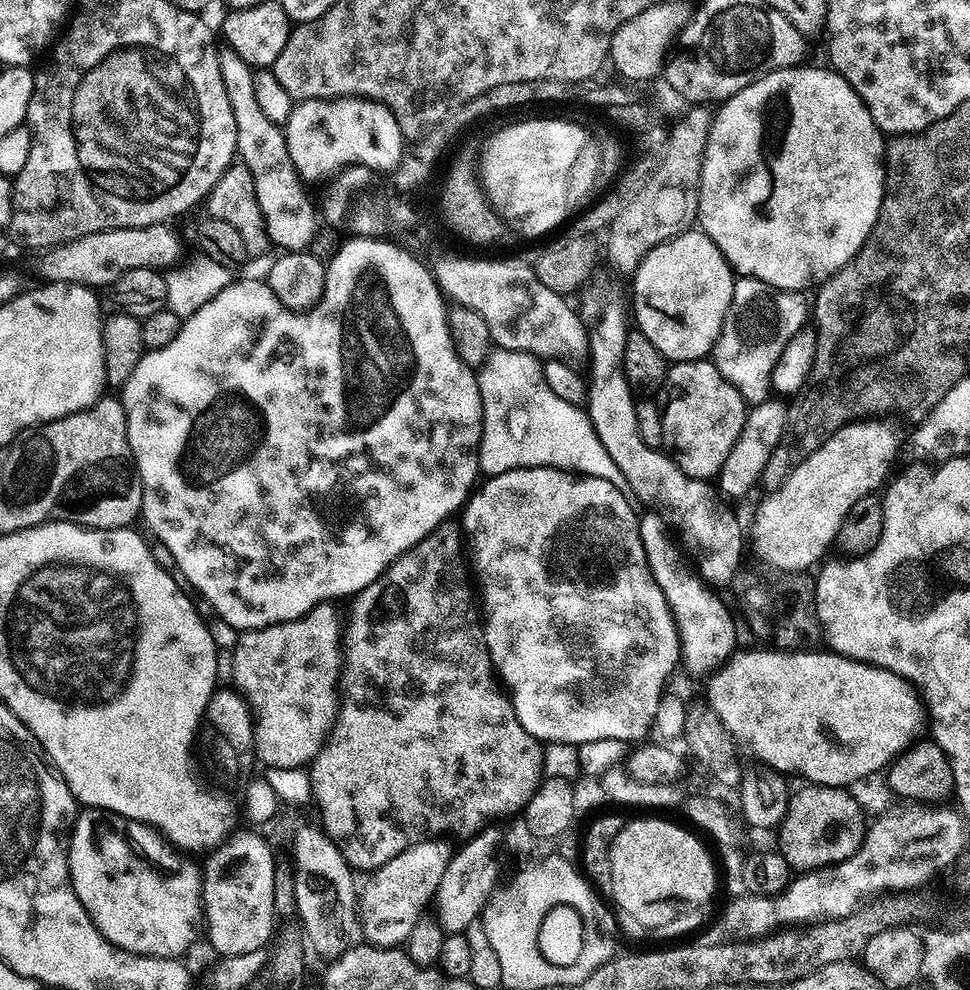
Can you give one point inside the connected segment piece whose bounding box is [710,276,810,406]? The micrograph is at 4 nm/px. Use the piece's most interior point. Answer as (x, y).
(761, 318)

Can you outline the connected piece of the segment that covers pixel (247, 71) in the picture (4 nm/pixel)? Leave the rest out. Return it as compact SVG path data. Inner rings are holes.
M221 47L219 53L218 70L222 70L222 86L226 86L230 110L234 110L238 160L248 167L250 178L254 178L254 192L268 230L268 239L284 252L307 249L318 231L318 208L313 197L311 200L304 193L306 184L290 158L290 150L286 150L283 127L270 122L254 99L253 68L242 62L242 58L238 58L238 54L234 54L230 47Z

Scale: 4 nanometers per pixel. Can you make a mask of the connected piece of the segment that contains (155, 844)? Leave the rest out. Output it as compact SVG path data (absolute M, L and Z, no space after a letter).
M85 807L76 817L76 823L72 826L70 839L68 841L68 869L70 878L74 886L74 894L82 902L86 914L94 922L94 926L103 934L116 948L121 948L127 952L133 952L139 956L157 956L158 958L183 957L183 952L188 952L192 948L192 943L196 940L196 935L202 932L202 868L199 863L195 864L195 859L189 858L177 845L165 839L163 833L154 828L151 824L144 824L141 820L131 820L122 814L107 812L104 808Z

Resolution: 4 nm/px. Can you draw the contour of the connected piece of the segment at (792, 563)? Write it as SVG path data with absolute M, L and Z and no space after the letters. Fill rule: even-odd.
M868 418L863 422L853 422L845 424L843 428L832 434L832 437L822 446L818 446L818 450L814 450L802 461L797 468L792 471L790 478L786 478L786 482L782 482L782 486L778 490L768 492L765 495L765 500L761 502L760 509L756 512L756 517L752 520L752 532L750 528L750 548L756 551L756 556L764 564L769 564L769 569L775 570L777 573L783 574L786 572L803 572L811 569L811 564L819 565L821 561L829 555L828 547L832 548L836 543L836 535L839 533L839 528L842 526L843 520L850 513L850 510L857 505L860 498L866 498L873 495L885 483L885 476L888 470L888 463L896 456L896 436L890 429L876 418Z

